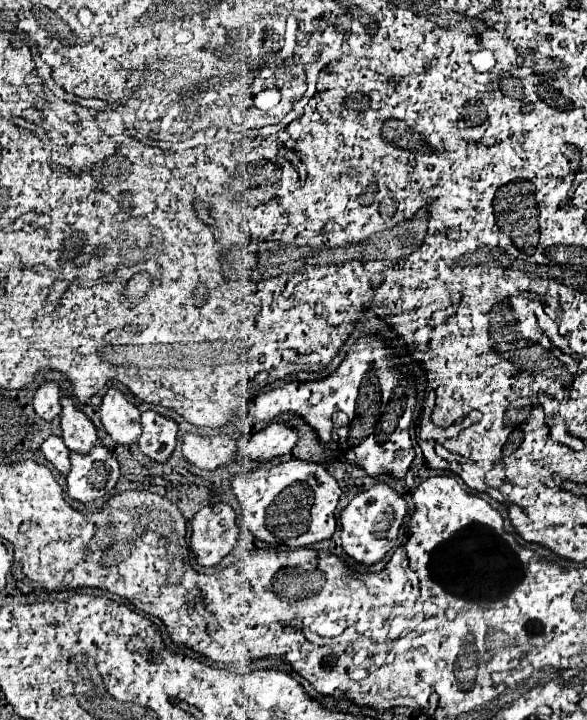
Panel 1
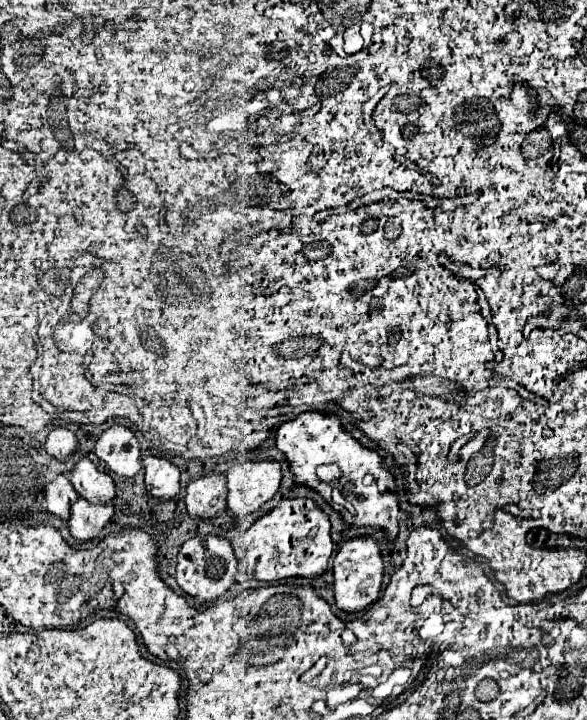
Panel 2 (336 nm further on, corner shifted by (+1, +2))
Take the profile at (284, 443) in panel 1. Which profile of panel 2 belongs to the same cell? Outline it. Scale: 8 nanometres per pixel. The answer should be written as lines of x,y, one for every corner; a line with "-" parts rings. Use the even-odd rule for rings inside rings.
245,460
227,470
227,508
239,518
259,510
281,484
281,464
277,460

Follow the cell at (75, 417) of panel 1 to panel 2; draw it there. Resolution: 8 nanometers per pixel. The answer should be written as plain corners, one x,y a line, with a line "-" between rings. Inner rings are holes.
87,456
75,462
69,478
77,492
93,504
103,504
105,500
111,500
115,496
113,478
107,472
99,470

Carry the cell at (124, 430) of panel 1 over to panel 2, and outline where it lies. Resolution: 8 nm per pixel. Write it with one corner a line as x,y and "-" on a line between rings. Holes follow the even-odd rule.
113,424
99,436
95,456
123,478
131,478
141,470
139,440
133,430
123,424

